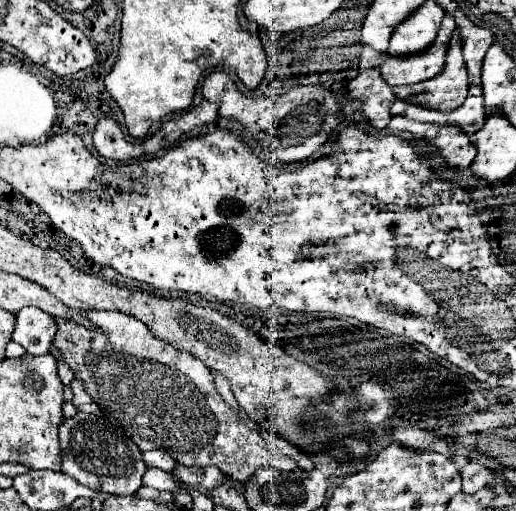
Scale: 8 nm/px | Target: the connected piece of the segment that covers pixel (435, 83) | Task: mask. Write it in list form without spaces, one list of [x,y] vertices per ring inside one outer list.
[[[455,29],[443,71],[435,75],[435,79],[413,83],[411,87],[395,87],[395,95],[399,99],[427,105],[439,111],[453,111],[465,101],[467,89],[469,81],[463,61],[463,39],[459,39],[459,29]]]

